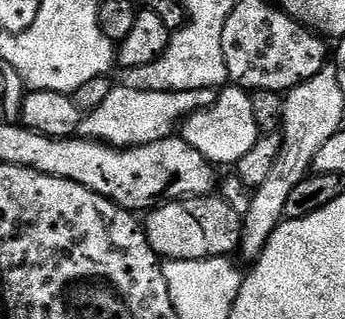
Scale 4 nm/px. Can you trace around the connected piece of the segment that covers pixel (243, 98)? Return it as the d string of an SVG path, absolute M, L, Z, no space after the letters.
M223 89L219 93L216 104L189 114L180 126L180 136L184 141L192 144L192 148L196 148L196 152L200 152L200 156L208 161L219 167L226 166L222 168L233 167L247 152L252 152L260 137L258 114L250 99L253 97L245 89L230 89Z

